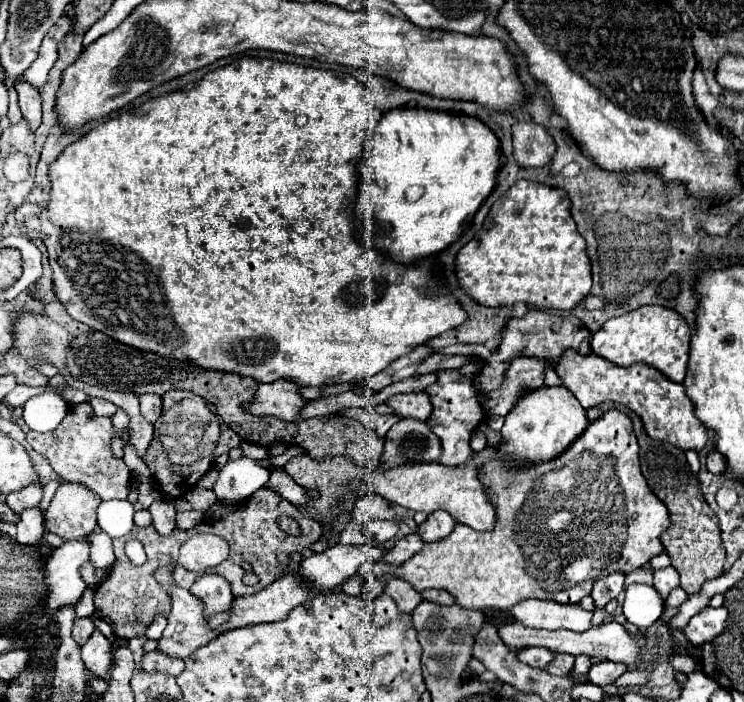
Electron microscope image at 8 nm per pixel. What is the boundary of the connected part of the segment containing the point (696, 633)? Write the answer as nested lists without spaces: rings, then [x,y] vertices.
[[[704,607],[700,613],[696,613],[690,623],[682,629],[686,635],[688,645],[698,647],[714,637],[718,637],[728,627],[728,611],[724,607]]]

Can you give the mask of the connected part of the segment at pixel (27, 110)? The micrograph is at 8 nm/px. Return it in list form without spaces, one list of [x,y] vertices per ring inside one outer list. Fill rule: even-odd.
[[[18,77],[18,83],[14,85],[16,91],[18,91],[18,97],[20,97],[20,109],[22,109],[22,115],[26,117],[26,121],[30,121],[30,127],[36,129],[40,119],[42,119],[42,111],[40,111],[40,97],[38,97],[38,91],[36,87],[32,87],[28,81],[20,79]]]

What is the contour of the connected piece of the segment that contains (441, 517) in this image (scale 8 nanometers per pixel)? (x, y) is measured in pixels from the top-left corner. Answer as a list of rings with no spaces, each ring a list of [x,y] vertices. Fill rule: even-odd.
[[[432,513],[428,519],[418,527],[418,535],[424,543],[434,543],[438,539],[444,539],[452,533],[456,521],[450,517],[450,513]]]

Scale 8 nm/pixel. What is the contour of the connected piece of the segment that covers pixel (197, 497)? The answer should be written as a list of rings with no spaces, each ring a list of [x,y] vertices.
[[[198,486],[186,493],[185,498],[195,511],[207,511],[218,499],[212,490],[202,489]]]

